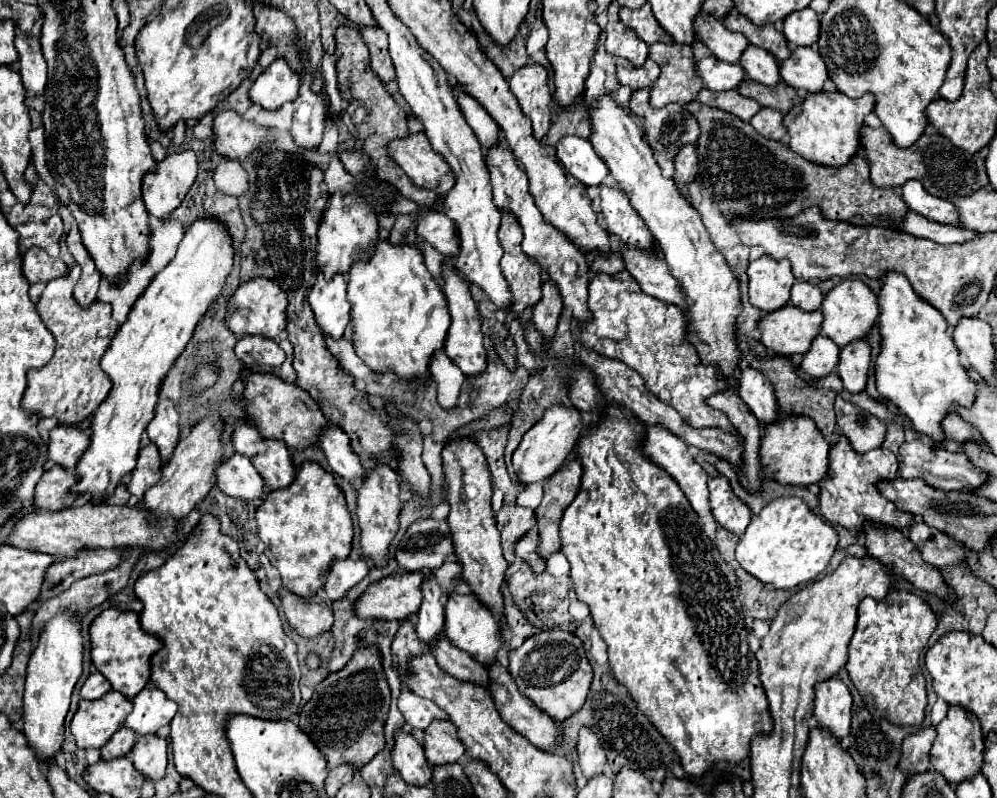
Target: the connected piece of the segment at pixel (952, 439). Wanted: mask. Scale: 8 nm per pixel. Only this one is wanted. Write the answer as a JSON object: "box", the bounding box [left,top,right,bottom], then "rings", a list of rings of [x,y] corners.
{"box":[939,412,981,452],"rings":[[[949,412],[943,418],[941,428],[943,428],[943,434],[945,434],[945,442],[941,442],[939,446],[949,450],[949,452],[959,452],[961,444],[967,442],[967,440],[981,442],[979,432],[969,422],[965,422],[957,412]]]}

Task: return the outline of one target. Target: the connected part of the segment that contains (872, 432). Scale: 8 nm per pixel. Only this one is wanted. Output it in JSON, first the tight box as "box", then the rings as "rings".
{"box":[835,396,887,454],"rings":[[[837,396],[835,400],[835,414],[837,414],[839,432],[849,440],[851,448],[857,454],[881,448],[887,432],[887,426],[881,424],[881,420],[869,416],[865,410],[843,400],[841,396]]]}

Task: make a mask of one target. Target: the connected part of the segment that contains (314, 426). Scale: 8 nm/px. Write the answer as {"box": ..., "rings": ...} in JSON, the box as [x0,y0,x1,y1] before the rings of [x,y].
{"box":[239,372,327,450],"rings":[[[249,372],[241,376],[241,382],[243,390],[239,402],[247,412],[245,424],[255,426],[263,438],[283,440],[295,450],[303,450],[317,442],[317,432],[327,424],[327,418],[303,388],[285,384],[279,376],[271,372]]]}

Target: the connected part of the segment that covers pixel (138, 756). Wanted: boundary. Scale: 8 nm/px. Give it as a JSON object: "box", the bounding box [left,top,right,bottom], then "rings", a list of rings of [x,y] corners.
{"box":[131,736,167,780],"rings":[[[141,736],[131,750],[135,768],[149,780],[165,776],[167,766],[167,740],[159,736]]]}

